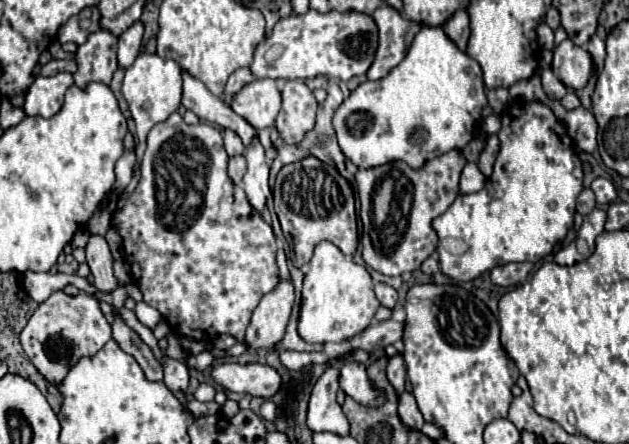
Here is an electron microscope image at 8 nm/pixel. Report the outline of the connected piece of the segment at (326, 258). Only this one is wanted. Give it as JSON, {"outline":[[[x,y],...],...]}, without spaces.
{"outline":[[[321,241],[309,261],[309,273],[303,279],[299,333],[309,343],[345,341],[367,329],[375,317],[379,301],[373,293],[373,279],[363,265],[343,255],[339,247]]]}

